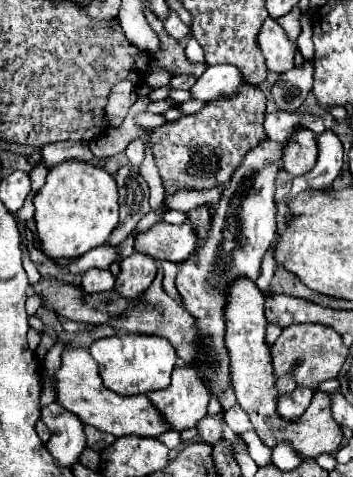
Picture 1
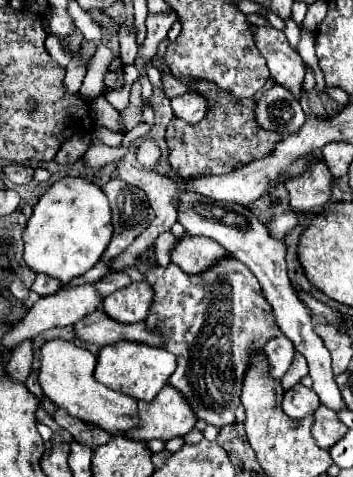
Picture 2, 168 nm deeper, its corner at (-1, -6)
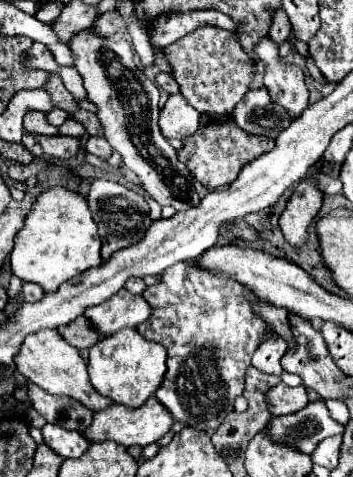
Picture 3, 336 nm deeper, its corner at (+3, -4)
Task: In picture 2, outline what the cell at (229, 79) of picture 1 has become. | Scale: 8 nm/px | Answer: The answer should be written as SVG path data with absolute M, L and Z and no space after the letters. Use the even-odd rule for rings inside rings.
M187 92L183 96L171 98L173 114L189 124L197 124L207 112L207 100L199 92Z

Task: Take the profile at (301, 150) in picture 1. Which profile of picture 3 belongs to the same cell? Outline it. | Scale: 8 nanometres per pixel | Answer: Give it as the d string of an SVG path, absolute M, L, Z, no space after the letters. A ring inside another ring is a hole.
M303 180L297 184L287 208L279 216L279 230L291 246L303 246L307 242L307 232L323 204L323 192L315 188L313 182Z

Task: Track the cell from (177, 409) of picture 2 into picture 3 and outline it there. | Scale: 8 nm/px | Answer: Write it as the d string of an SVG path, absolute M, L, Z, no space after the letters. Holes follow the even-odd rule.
M151 396L141 408L125 408L121 404L111 404L107 410L93 412L91 426L87 426L81 434L89 442L113 440L125 448L129 448L129 446L141 446L143 448L147 444L157 442L161 436L165 436L171 430L173 422L175 420L171 418L171 414L167 414L167 410L163 410L163 406L159 406L159 400L155 396Z

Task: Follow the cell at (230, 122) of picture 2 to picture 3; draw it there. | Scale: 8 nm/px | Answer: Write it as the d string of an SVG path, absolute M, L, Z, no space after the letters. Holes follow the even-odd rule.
M203 116L197 134L183 140L183 148L179 150L179 160L195 174L195 180L205 184L209 190L229 186L239 176L241 168L271 150L273 140L263 136L251 136L239 126L235 126L231 116Z

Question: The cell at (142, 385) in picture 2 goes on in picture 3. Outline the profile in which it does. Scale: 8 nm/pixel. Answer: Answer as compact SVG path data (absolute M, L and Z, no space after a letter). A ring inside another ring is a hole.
M123 328L89 348L89 380L101 396L127 408L139 408L161 386L167 370L165 360L167 352L163 346L145 340L135 328Z

